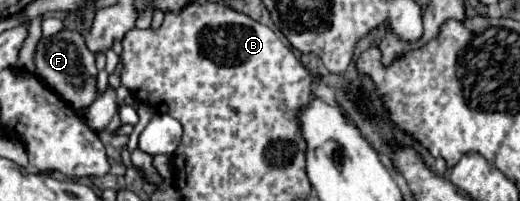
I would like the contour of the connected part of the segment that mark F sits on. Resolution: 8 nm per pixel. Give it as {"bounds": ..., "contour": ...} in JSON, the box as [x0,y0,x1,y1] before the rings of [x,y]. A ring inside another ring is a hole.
{"bounds":[36,31,98,111],"contour":[[[60,31],[50,39],[40,39],[36,47],[36,77],[40,77],[58,97],[62,97],[74,111],[84,111],[88,109],[96,97],[98,97],[98,87],[96,87],[96,57],[88,51],[84,37],[78,31]]]}

